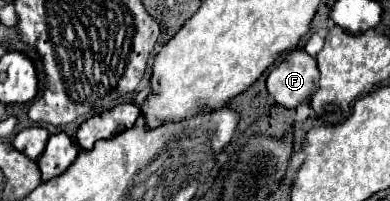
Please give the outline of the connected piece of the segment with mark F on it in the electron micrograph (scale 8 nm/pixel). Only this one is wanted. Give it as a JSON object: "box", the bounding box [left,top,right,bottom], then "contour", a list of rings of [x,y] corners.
{"box":[266,50,318,108],"contour":[[[294,50],[268,74],[266,88],[278,106],[296,108],[316,92],[318,78],[316,58],[304,50]]]}

